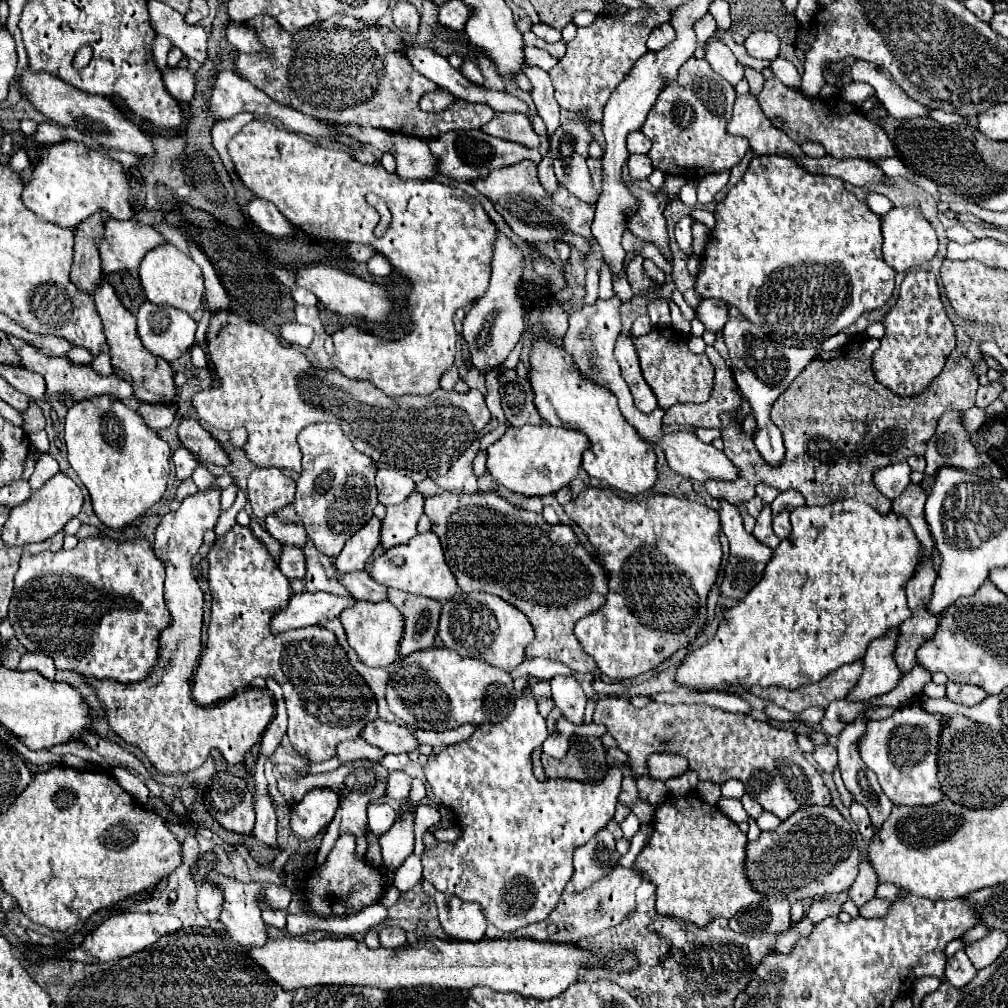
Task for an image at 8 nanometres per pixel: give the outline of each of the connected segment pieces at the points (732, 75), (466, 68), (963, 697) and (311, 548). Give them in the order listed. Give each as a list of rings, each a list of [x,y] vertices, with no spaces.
[[[714,34],[706,42],[706,46],[704,46],[704,50],[706,50],[706,56],[704,58],[708,60],[708,64],[712,66],[714,72],[718,72],[722,78],[726,78],[732,86],[736,86],[738,80],[744,78],[744,68],[736,60],[736,56],[732,54],[732,50],[726,44],[722,44],[722,42],[724,40]]]
[[[464,60],[464,66],[462,66],[462,74],[470,80],[470,82],[474,82],[474,84],[482,84],[482,72],[470,62],[470,60]]]
[[[948,682],[946,684],[946,696],[950,700],[956,700],[960,704],[978,704],[982,702],[988,694],[980,688],[980,686],[972,686],[972,684],[956,684],[956,682]]]
[[[310,538],[306,540],[304,556],[306,556],[306,576],[304,576],[304,582],[306,582],[306,590],[308,592],[324,590],[324,592],[332,592],[332,594],[350,594],[340,584],[336,584],[336,574],[332,572],[334,560],[324,556],[322,552],[318,552]]]

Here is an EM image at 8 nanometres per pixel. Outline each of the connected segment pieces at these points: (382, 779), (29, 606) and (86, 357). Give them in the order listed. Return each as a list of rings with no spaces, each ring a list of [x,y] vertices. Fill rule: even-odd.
[[[356,760],[356,762],[348,762],[342,764],[340,768],[326,772],[326,774],[306,774],[294,780],[288,778],[280,778],[278,780],[278,790],[284,796],[284,800],[288,804],[296,804],[302,800],[302,796],[316,788],[316,786],[326,786],[332,788],[338,796],[340,796],[340,812],[335,814],[334,820],[327,827],[326,833],[323,836],[321,846],[317,852],[315,867],[320,867],[325,862],[329,852],[332,850],[339,834],[352,834],[356,838],[356,855],[357,857],[364,857],[367,850],[367,842],[365,833],[368,830],[367,808],[372,800],[378,800],[382,796],[386,796],[386,780],[388,780],[388,770],[378,764],[378,762],[370,762],[370,760]],[[340,816],[340,818],[338,818]],[[340,829],[340,833],[339,833]]]
[[[86,536],[82,538],[76,548],[72,550],[60,550],[60,552],[40,552],[40,554],[24,554],[20,560],[20,568],[14,576],[14,596],[8,606],[8,620],[16,632],[16,638],[28,652],[38,652],[54,658],[58,670],[72,670],[82,676],[94,676],[98,680],[102,678],[112,678],[118,682],[142,682],[150,676],[150,672],[158,666],[160,662],[160,634],[172,624],[172,616],[166,606],[164,598],[164,564],[156,558],[150,542],[146,536],[136,536],[126,542],[112,540],[110,536]]]
[[[72,348],[72,352],[66,354],[68,360],[76,362],[76,364],[90,364],[94,360],[94,354],[92,352],[86,352],[86,348]]]

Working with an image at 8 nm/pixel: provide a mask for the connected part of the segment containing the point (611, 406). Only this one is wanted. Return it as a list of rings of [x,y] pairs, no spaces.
[[[538,338],[534,342],[534,346],[530,350],[530,364],[532,364],[530,382],[532,382],[532,390],[534,390],[534,404],[540,412],[540,416],[552,426],[572,428],[572,430],[578,430],[578,432],[588,436],[592,446],[590,446],[590,450],[584,452],[584,460],[582,460],[582,468],[588,472],[588,476],[604,482],[612,490],[626,492],[626,494],[632,494],[632,496],[650,492],[654,488],[654,484],[658,482],[656,452],[646,440],[640,438],[638,432],[634,432],[632,426],[628,426],[628,422],[624,420],[624,416],[618,408],[616,398],[606,388],[602,388],[598,384],[592,384],[590,380],[584,380],[576,372],[576,366],[572,364],[572,358],[566,352],[562,352],[560,346],[552,346],[550,338]]]

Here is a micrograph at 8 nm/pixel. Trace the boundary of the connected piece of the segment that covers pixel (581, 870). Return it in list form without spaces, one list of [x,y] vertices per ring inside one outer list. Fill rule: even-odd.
[[[604,828],[598,830],[584,846],[574,850],[574,874],[570,886],[576,892],[588,888],[588,884],[608,874],[616,866],[618,858],[612,834]]]

